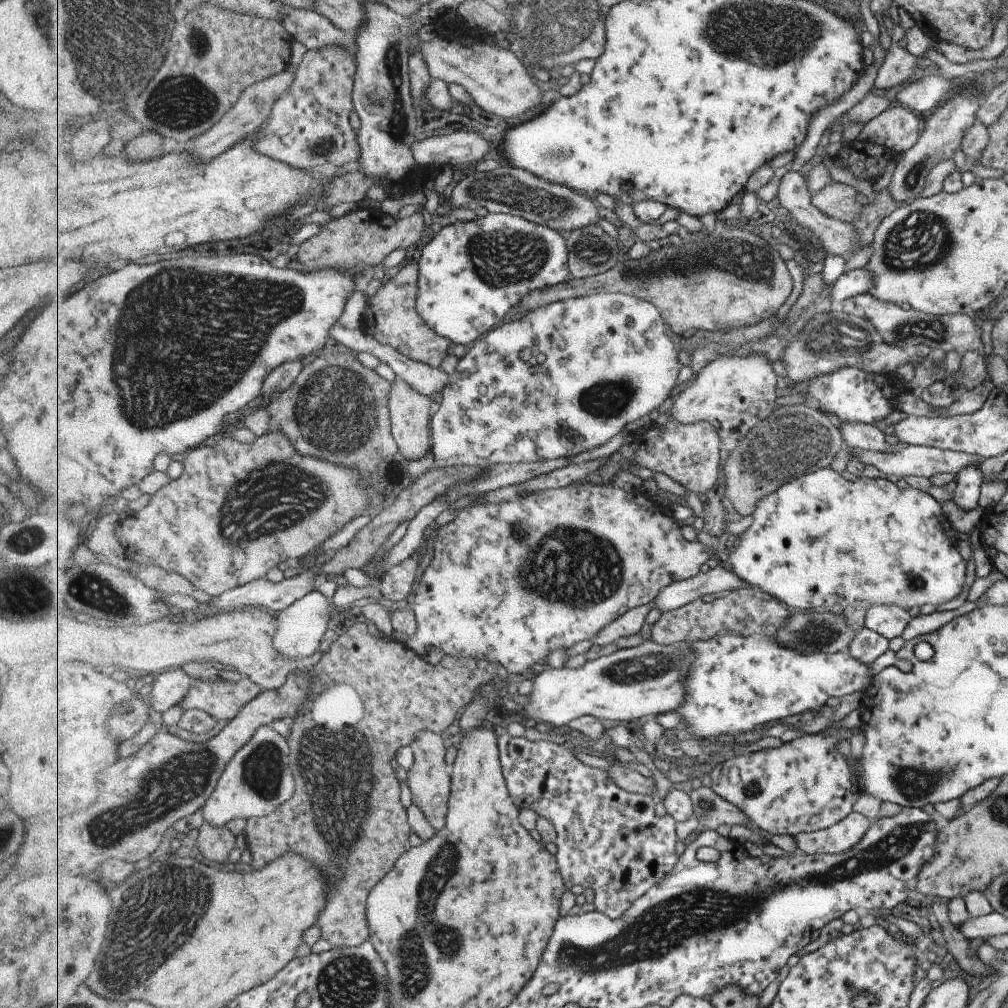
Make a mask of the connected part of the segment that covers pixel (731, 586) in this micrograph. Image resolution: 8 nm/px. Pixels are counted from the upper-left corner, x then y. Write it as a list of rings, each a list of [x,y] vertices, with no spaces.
[[[722,563],[705,574],[700,573],[694,578],[667,586],[667,589],[659,592],[659,596],[653,600],[653,603],[655,609],[664,613],[682,608],[703,597],[744,587],[749,587],[749,584]]]

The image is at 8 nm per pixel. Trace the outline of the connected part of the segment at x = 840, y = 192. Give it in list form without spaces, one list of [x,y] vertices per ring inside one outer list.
[[[831,181],[829,186],[823,186],[822,190],[813,195],[813,206],[817,212],[829,218],[849,223],[849,220],[859,216],[863,208],[855,193],[856,191],[851,186]]]

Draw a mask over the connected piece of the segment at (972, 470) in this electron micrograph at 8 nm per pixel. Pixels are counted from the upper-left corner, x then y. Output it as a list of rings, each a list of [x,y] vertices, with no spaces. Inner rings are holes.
[[[969,464],[963,466],[963,470],[957,472],[955,490],[951,493],[953,504],[957,504],[961,510],[973,510],[977,508],[979,490],[983,482],[979,466]]]

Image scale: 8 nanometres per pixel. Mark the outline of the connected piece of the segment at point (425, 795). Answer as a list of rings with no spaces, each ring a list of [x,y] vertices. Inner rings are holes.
[[[432,730],[419,731],[410,748],[413,752],[413,764],[407,772],[407,785],[415,796],[415,804],[425,812],[427,820],[433,824],[435,832],[438,833],[447,826],[447,813],[450,809],[452,793],[451,768],[445,760],[447,748],[441,733]]]

